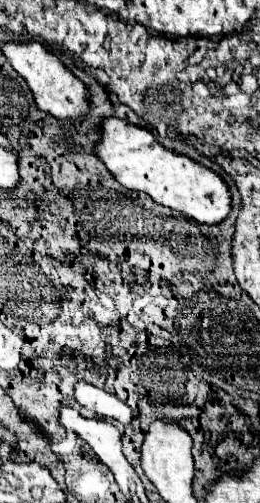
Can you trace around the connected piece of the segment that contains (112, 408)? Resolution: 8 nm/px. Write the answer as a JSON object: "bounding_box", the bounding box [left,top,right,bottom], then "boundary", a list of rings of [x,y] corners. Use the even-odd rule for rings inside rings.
{"bounding_box":[74,380,132,424],"boundary":[[[76,380],[76,384],[74,384],[74,400],[80,406],[96,412],[98,416],[116,420],[120,424],[132,422],[132,410],[124,402],[120,402],[116,396],[108,394],[106,390],[88,384],[86,380]]]}

